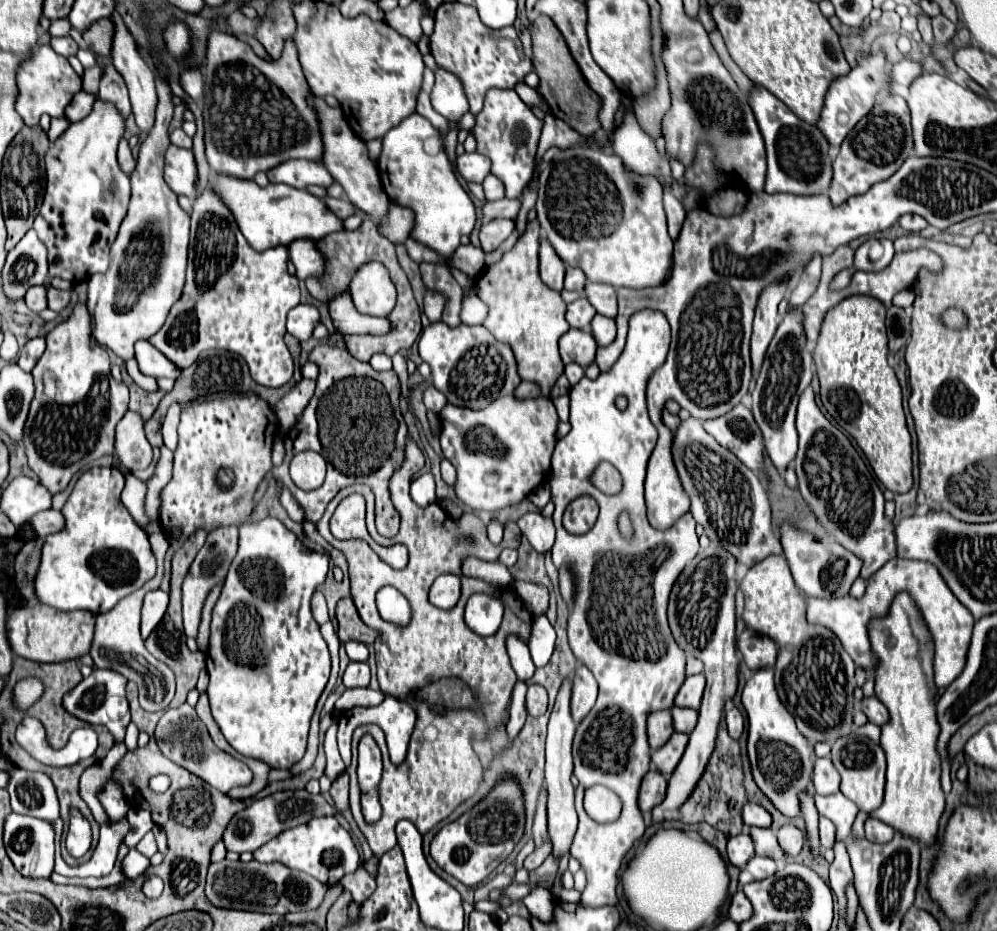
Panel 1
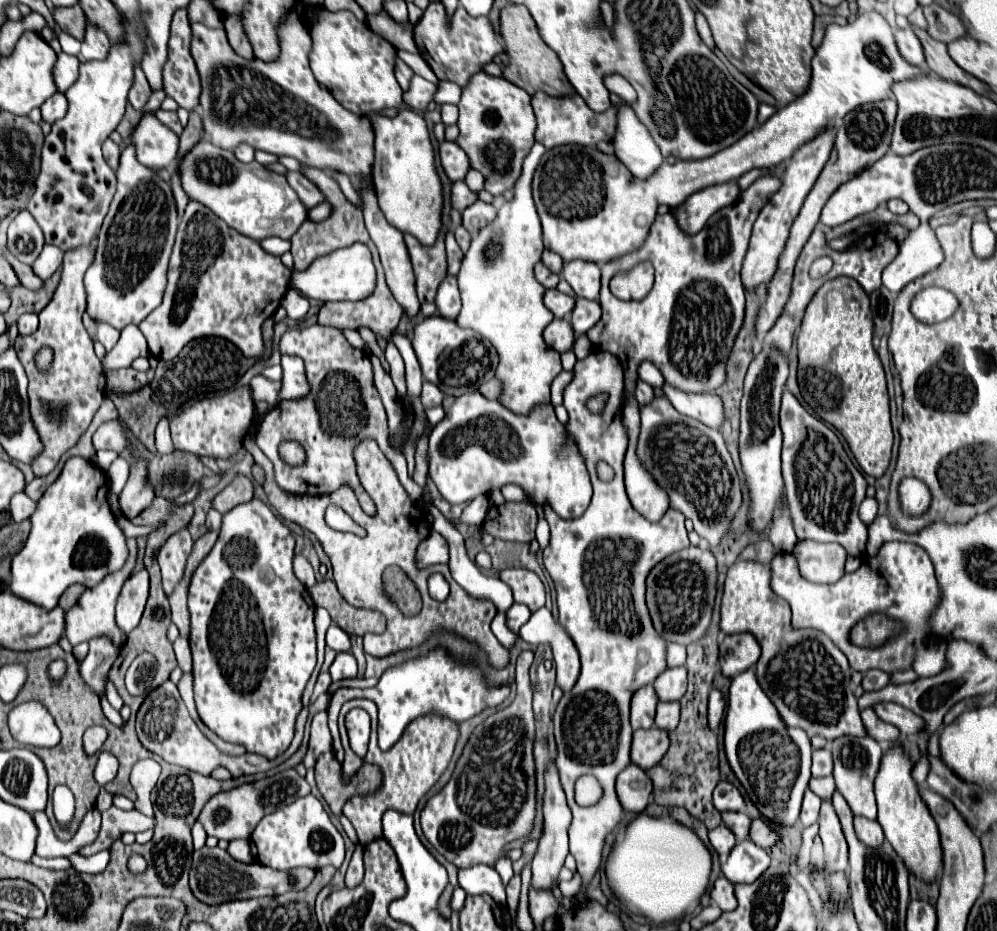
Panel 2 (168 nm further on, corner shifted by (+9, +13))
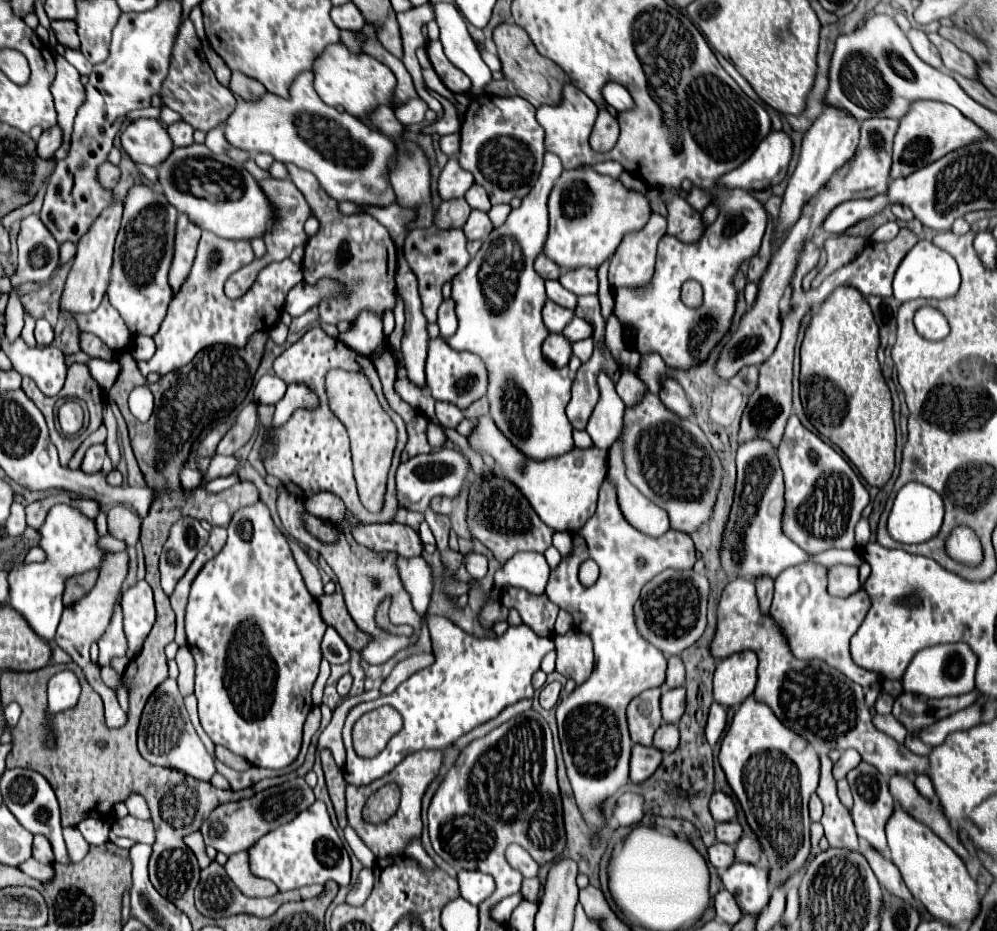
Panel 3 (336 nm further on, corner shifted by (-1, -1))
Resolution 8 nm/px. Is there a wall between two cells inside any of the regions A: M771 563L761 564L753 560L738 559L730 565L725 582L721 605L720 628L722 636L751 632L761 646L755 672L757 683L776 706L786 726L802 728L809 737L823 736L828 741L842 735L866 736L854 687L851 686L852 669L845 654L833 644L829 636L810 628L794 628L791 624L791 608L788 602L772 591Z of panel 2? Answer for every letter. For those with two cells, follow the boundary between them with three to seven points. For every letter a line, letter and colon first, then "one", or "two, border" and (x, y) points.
A: one

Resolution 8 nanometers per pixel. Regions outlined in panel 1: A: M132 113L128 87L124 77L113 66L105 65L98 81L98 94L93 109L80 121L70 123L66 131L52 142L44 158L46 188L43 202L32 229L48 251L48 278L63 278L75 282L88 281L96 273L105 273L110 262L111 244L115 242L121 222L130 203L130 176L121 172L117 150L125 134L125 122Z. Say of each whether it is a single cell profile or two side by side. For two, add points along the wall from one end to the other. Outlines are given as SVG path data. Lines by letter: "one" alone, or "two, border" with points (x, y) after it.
A: two, border (97, 94), (101, 99), (111, 101), (124, 118)

